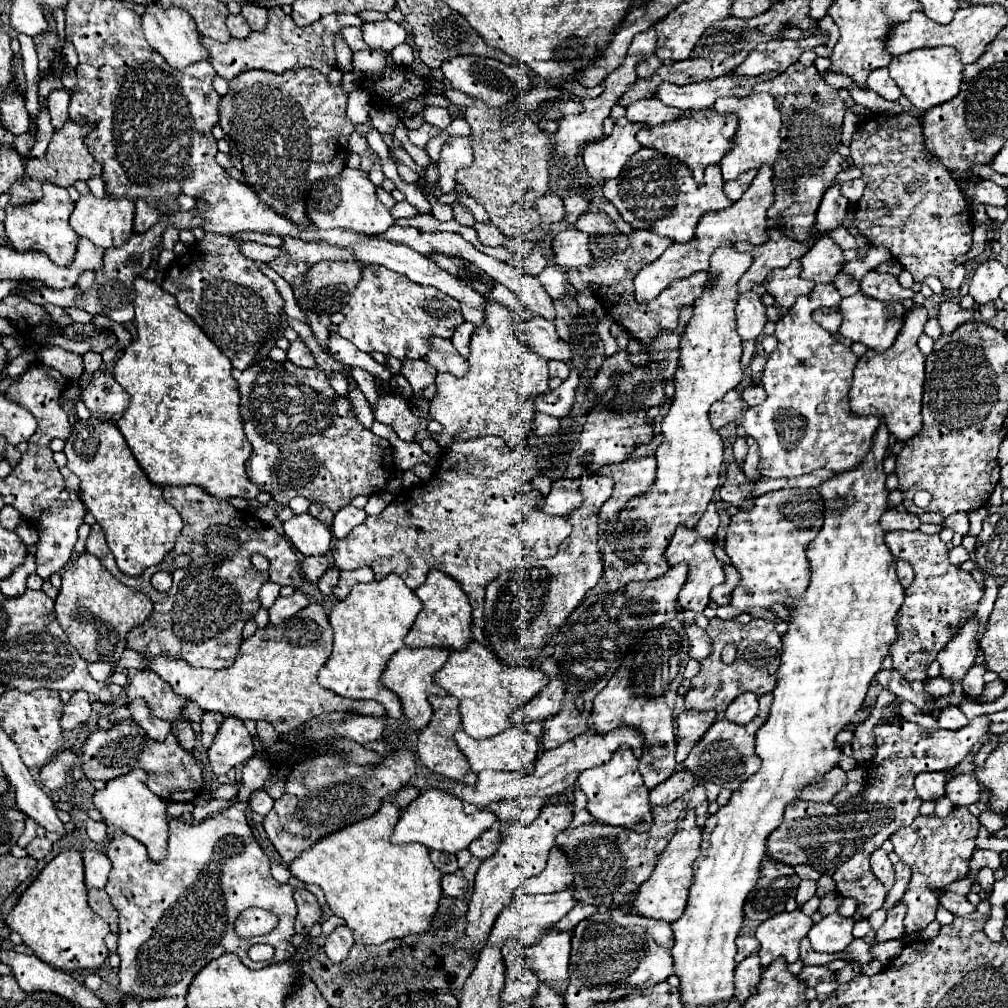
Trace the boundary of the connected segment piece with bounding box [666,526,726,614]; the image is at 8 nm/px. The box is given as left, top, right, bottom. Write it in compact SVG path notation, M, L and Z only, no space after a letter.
M680 526L680 528L676 528L676 534L674 534L674 538L672 538L672 542L666 550L666 558L668 558L670 566L676 566L680 562L686 562L690 566L690 574L688 574L688 580L686 580L684 588L680 590L678 602L682 604L684 610L690 610L694 614L706 610L706 606L710 602L710 590L726 580L724 564L714 556L714 544L716 544L716 536L704 538L696 530Z

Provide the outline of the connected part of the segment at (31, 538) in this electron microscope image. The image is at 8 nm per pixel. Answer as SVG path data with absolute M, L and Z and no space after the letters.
M22 522L22 524L16 528L16 534L20 536L20 540L24 540L26 548L30 548L30 546L34 546L34 544L38 542L38 532L36 532L30 524L26 524L26 522Z

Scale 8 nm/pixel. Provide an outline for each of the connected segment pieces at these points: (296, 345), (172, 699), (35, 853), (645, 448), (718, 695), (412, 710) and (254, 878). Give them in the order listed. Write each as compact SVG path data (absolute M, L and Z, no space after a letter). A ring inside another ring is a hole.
M302 340L290 342L290 348L286 350L286 354L288 354L288 360L292 360L294 364L298 364L302 368L312 368L316 364L312 352L308 350L308 346Z
M148 670L136 672L128 684L126 704L130 704L136 698L144 700L150 712L166 722L174 722L186 706L186 700L180 694L176 694L166 680L162 680L156 672Z
M36 836L36 838L26 846L26 852L28 852L32 858L36 858L36 860L44 858L50 850L52 850L52 842L50 842L46 836Z
M654 436L648 444L638 444L624 462L612 464L608 468L600 468L600 476L614 478L614 492L612 496L602 504L600 518L610 520L616 518L620 508L628 504L630 498L636 494L648 490L656 476L656 458L654 450L662 442L662 436Z
M712 618L706 628L706 634L712 638L714 652L706 660L702 660L700 672L690 680L690 690L684 696L684 704L688 710L726 712L728 704L744 692L756 692L758 696L762 696L770 694L776 688L776 668L780 666L782 640L772 622L754 618L748 624L740 624L738 620ZM726 644L738 646L734 664L724 664L720 660L720 652Z
M404 646L388 662L386 672L382 674L382 684L386 688L390 688L392 692L396 692L402 702L402 714L404 714L402 716L402 726L404 726L402 730L404 730L404 734L422 730L430 722L430 718L432 718L432 706L428 702L430 694L440 694L440 696L448 694L444 688L434 684L434 672L438 672L444 666L444 662L448 660L448 654L450 652L446 648L418 648L418 650L414 650L414 648Z
M236 802L230 808L224 808L216 812L212 818L204 820L202 824L186 824L182 820L172 818L170 820L170 840L168 840L168 858L154 864L146 858L144 846L122 834L116 838L110 838L106 844L104 854L112 862L110 880L106 884L106 892L118 910L118 956L120 956L120 1000L126 1000L130 996L134 998L164 998L164 996L186 996L188 986L192 978L214 958L234 952L240 956L240 960L252 968L260 970L268 962L252 962L248 958L248 948L252 944L264 942L272 944L276 948L276 954L272 958L272 964L290 960L294 956L294 946L290 944L290 938L294 932L294 920L296 920L296 902L292 898L294 888L290 884L280 884L270 876L270 860L264 854L264 850L254 840L254 834L248 826L244 826L244 814L248 808L246 802ZM246 908L266 908L272 910L278 916L278 926L266 934L252 940L238 938L234 932L234 920L238 914Z

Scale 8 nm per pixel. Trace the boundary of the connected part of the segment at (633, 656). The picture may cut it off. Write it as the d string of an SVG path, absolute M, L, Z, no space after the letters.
M672 620L660 628L650 630L624 658L624 666L608 680L606 688L596 694L592 702L592 722L598 732L608 732L620 726L638 728L648 748L640 758L640 772L648 790L668 780L676 768L676 736L672 710L676 702L676 690L684 680L684 668L688 664L688 636L680 620Z

